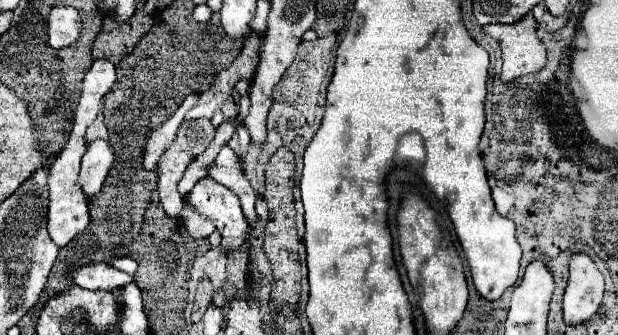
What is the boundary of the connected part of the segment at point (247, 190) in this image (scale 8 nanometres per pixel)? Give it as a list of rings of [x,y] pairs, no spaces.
[[[229,146],[221,148],[217,160],[209,168],[209,176],[213,180],[217,180],[219,184],[227,186],[229,190],[233,190],[239,196],[243,214],[245,214],[249,226],[255,228],[255,200],[257,200],[257,194],[255,194],[251,182],[247,180],[245,172],[239,164],[239,158],[233,154],[233,150]]]

